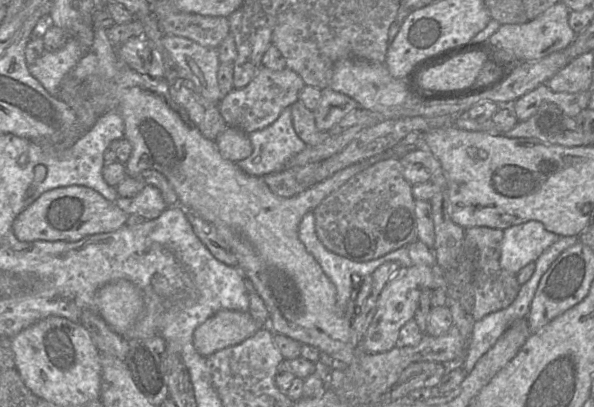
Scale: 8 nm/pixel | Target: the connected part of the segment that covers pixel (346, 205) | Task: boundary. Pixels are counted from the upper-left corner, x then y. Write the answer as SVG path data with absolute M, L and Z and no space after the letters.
M390 157L373 164L332 192L314 210L317 237L329 251L355 262L371 261L409 246L418 240L412 188L403 176L399 158Z

